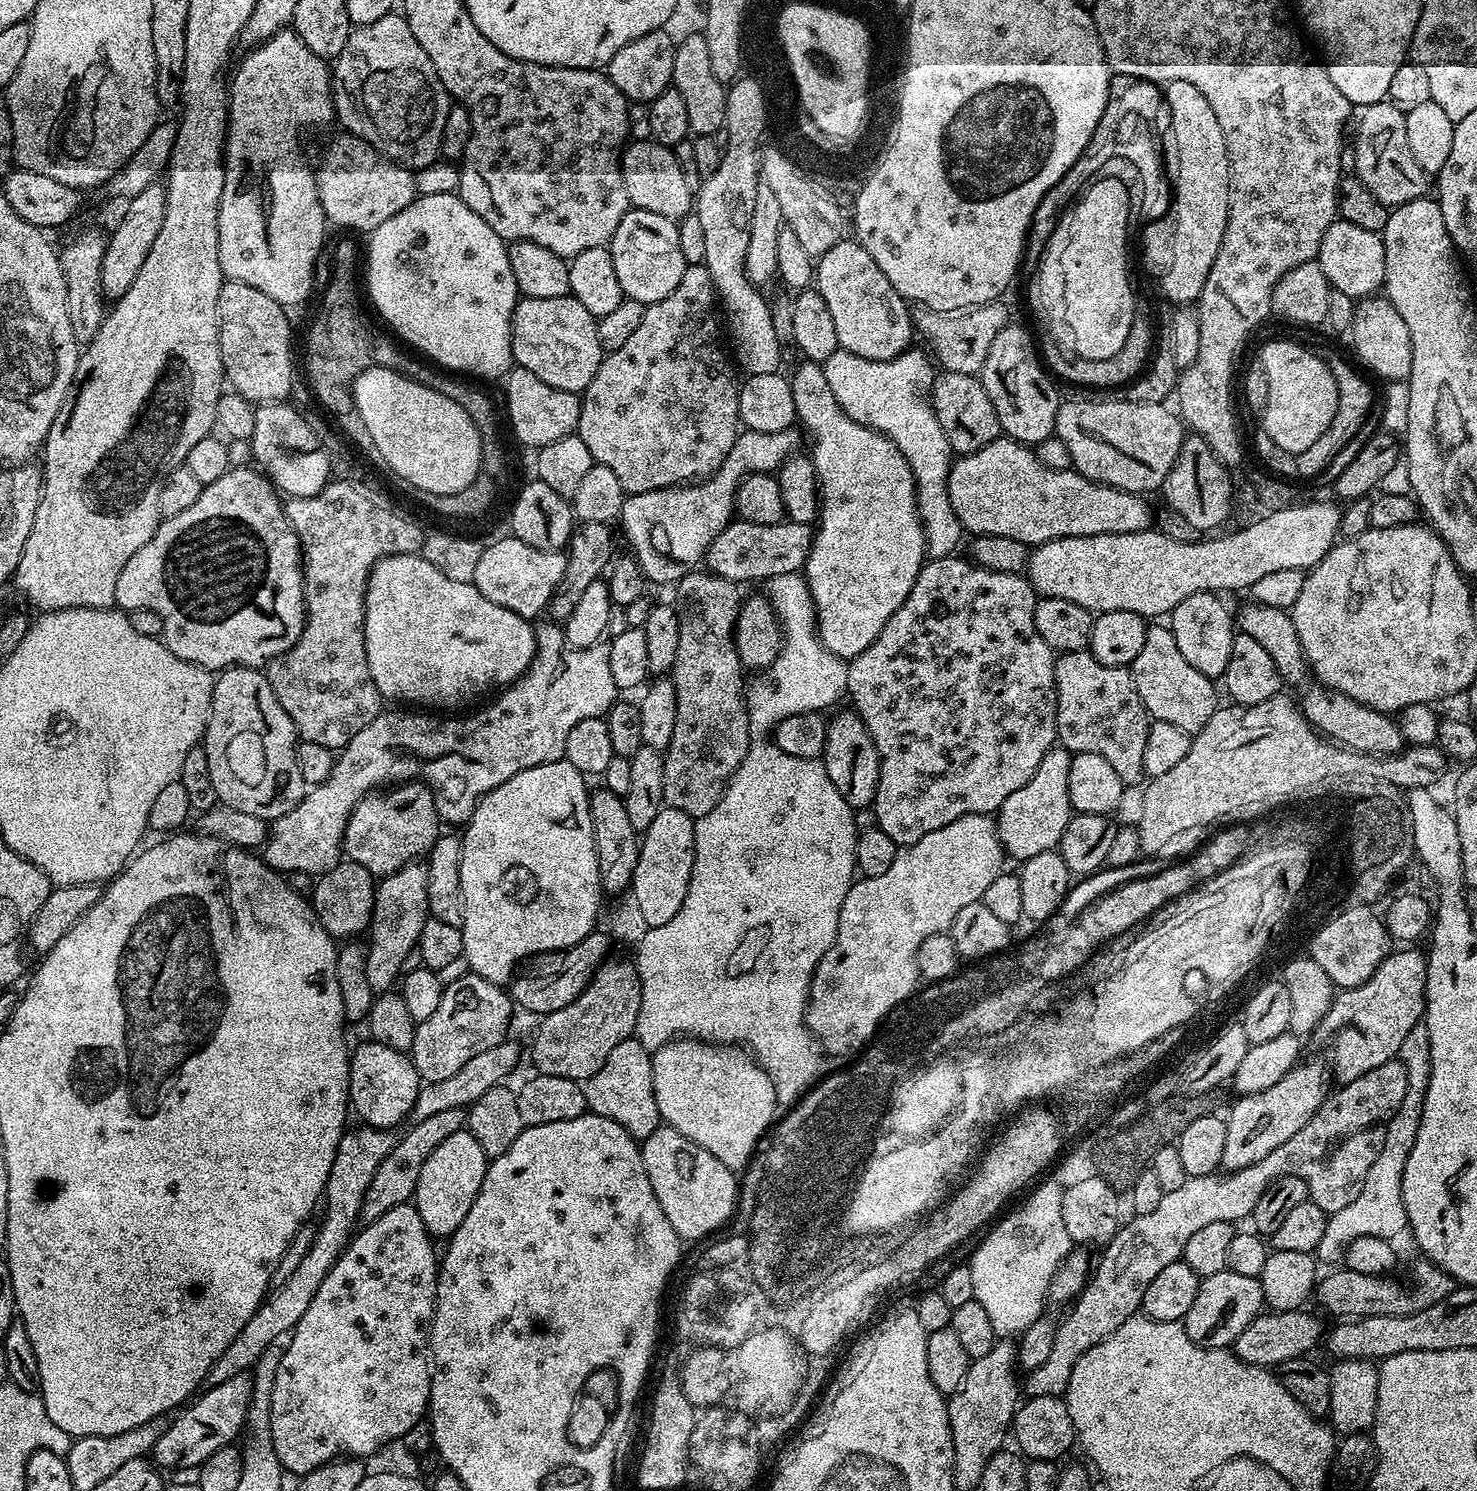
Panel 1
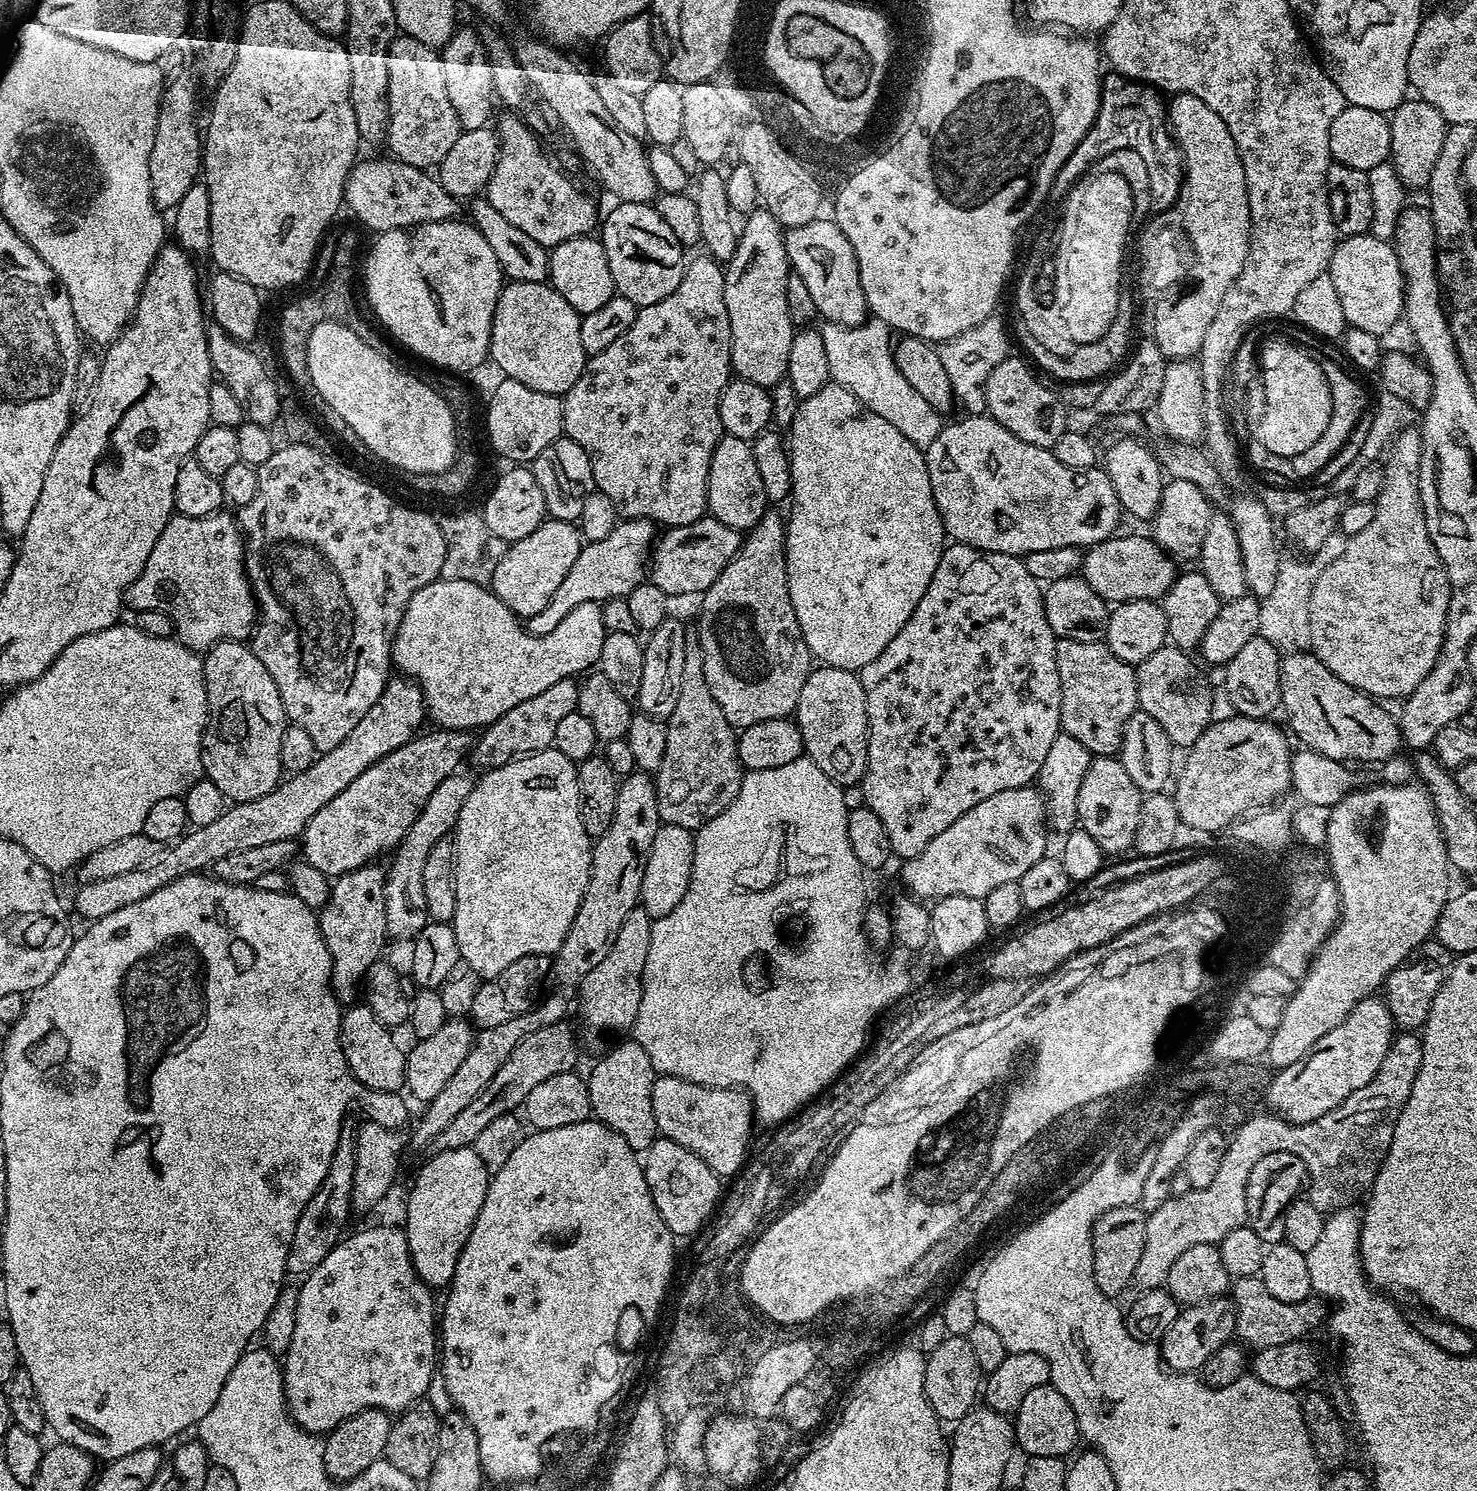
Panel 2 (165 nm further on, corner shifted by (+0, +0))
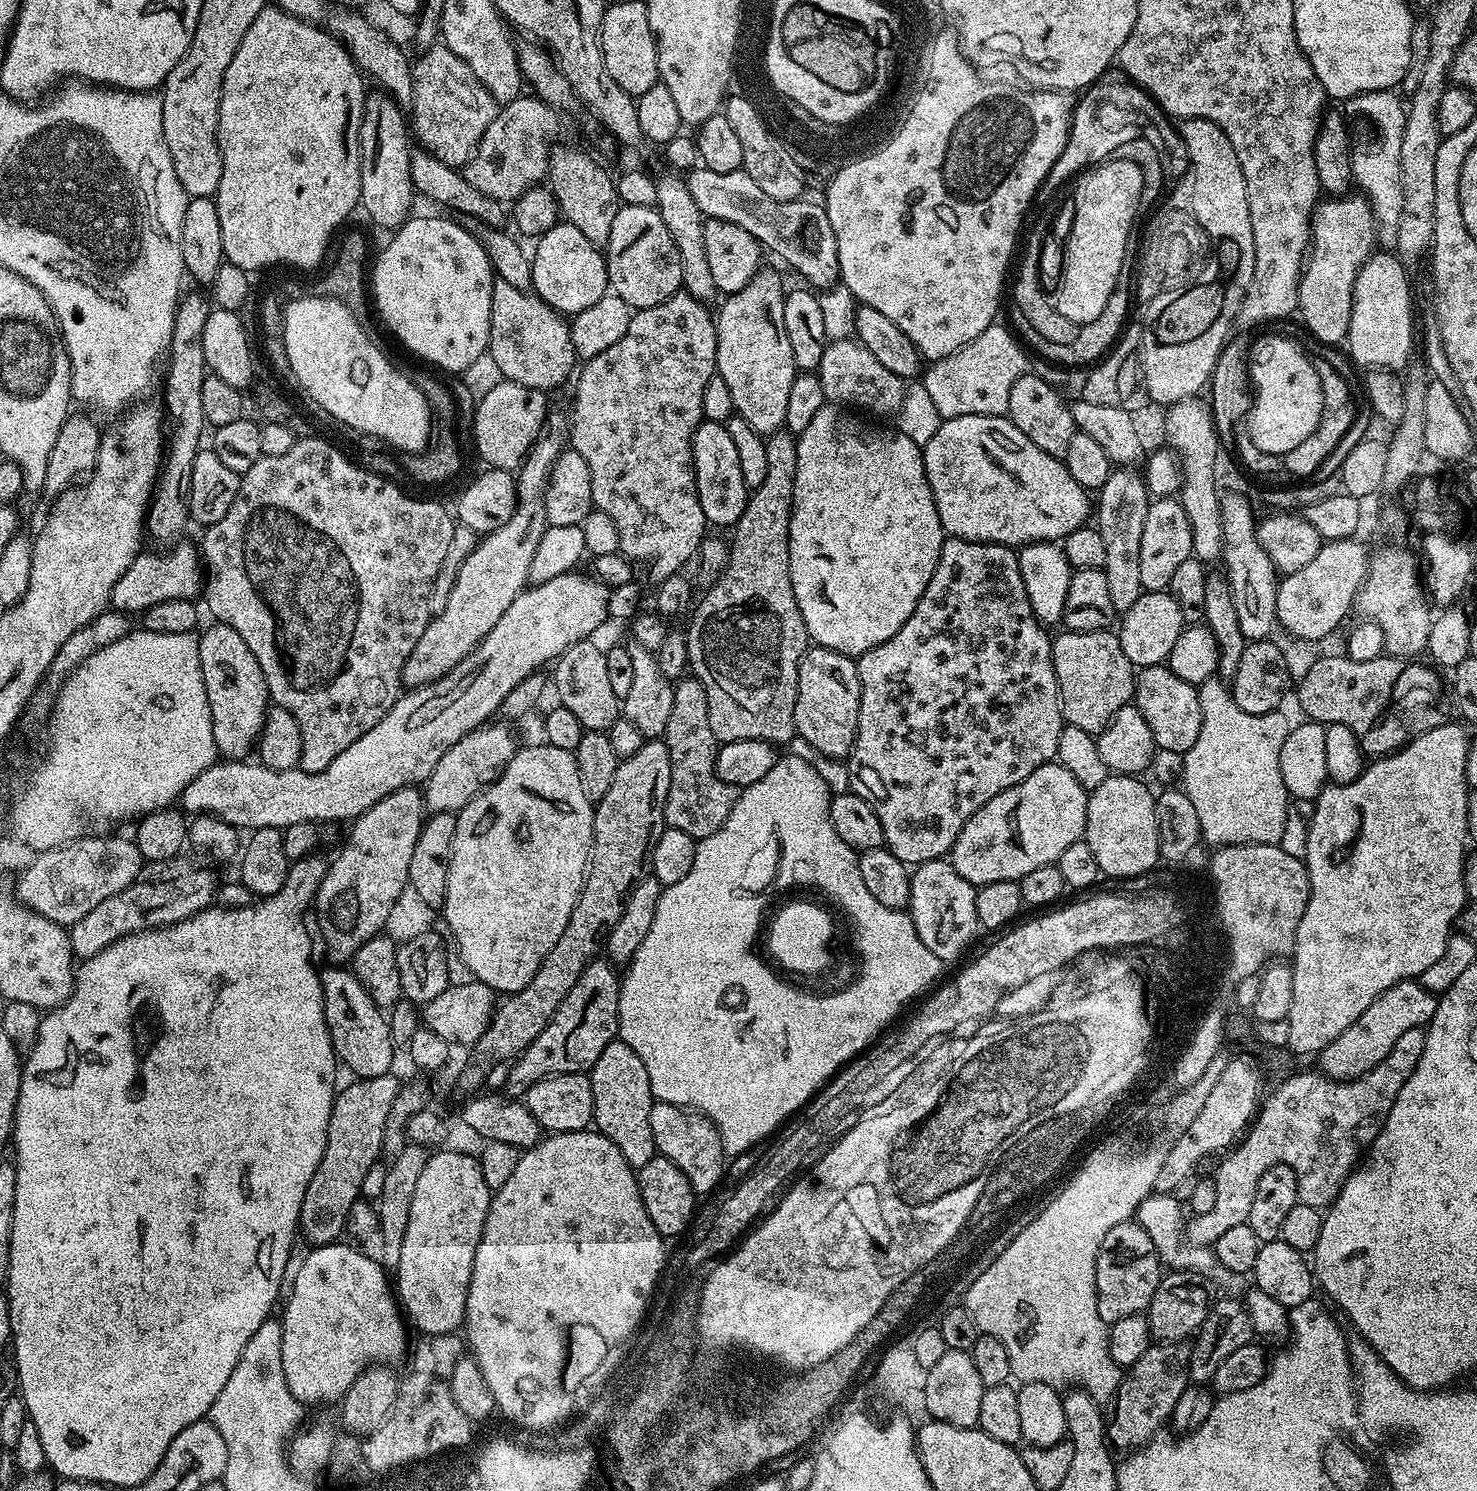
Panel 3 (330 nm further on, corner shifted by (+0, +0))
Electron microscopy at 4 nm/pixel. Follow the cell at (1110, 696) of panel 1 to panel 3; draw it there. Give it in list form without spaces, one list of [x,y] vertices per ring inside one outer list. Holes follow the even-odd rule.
[[[1067,630],[1061,631],[1061,636],[1058,635],[1052,641],[1052,665],[1056,671],[1058,678],[1058,690],[1060,691],[1060,709],[1064,715],[1065,724],[1073,724],[1078,726],[1078,730],[1086,730],[1093,734],[1099,734],[1103,728],[1114,718],[1114,714],[1118,714],[1118,710],[1122,710],[1122,706],[1133,703],[1136,694],[1136,672],[1134,666],[1130,662],[1130,658],[1126,658],[1126,654],[1122,650],[1122,642],[1119,635],[1115,631],[1105,630],[1102,632],[1070,632]]]

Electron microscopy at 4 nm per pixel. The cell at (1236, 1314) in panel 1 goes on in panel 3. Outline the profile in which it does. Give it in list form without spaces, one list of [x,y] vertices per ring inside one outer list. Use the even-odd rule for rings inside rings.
[[[1156,1342],[1127,1369],[1121,1379],[1120,1391],[1114,1397],[1116,1417],[1106,1424],[1106,1435],[1113,1449],[1135,1450],[1148,1443],[1156,1432],[1171,1417],[1174,1402],[1178,1402],[1182,1390],[1190,1383],[1188,1378],[1188,1353],[1184,1346],[1177,1347],[1172,1342]],[[1176,1348],[1180,1348],[1176,1352]]]

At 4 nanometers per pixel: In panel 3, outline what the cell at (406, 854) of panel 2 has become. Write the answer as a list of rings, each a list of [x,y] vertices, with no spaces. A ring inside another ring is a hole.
[[[488,722],[483,728],[475,728],[466,738],[454,742],[442,758],[438,758],[438,766],[428,776],[423,785],[424,806],[429,813],[459,812],[478,795],[482,789],[491,784],[503,772],[504,767],[516,757],[518,743],[509,725],[504,722]]]

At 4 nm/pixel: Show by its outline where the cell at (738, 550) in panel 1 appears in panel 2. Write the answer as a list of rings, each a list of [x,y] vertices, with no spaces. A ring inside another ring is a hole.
[[[707,514],[690,526],[670,528],[663,534],[665,536],[661,540],[659,537],[655,541],[650,553],[650,582],[654,586],[658,586],[658,590],[665,592],[669,598],[692,596],[695,592],[696,595],[702,594],[710,586],[714,586],[718,574],[722,574],[722,570],[726,570],[726,566],[738,554],[742,543],[741,533],[737,529],[726,526],[722,522],[715,520],[713,516]]]

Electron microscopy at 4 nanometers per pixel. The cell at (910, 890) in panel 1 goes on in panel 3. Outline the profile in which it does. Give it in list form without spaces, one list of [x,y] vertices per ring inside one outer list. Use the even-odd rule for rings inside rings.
[[[1059,762],[1043,764],[1030,778],[1018,782],[1018,786],[1010,786],[1010,790],[1002,790],[982,810],[974,813],[962,826],[958,838],[950,853],[950,863],[966,882],[974,885],[1002,882],[1003,880],[1020,881],[1030,870],[1038,870],[1038,866],[1055,864],[1056,859],[1066,850],[1066,846],[1074,846],[1084,835],[1086,826],[1086,806],[1089,789],[1084,788]]]

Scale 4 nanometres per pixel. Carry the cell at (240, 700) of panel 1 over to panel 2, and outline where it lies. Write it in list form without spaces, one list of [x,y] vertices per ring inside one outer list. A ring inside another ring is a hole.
[[[220,640],[207,649],[203,657],[204,685],[208,703],[208,725],[204,728],[202,738],[202,766],[204,776],[229,801],[239,802],[262,798],[273,792],[282,779],[280,755],[282,754],[282,734],[286,727],[286,717],[282,706],[282,694],[270,678],[270,670],[258,662],[251,647],[239,640]]]

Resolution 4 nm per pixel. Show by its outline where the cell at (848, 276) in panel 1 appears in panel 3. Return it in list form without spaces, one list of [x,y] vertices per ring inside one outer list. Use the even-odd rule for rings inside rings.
[[[706,167],[693,168],[687,173],[688,189],[698,202],[704,217],[722,222],[734,222],[742,230],[750,230],[765,249],[781,256],[796,272],[801,272],[816,290],[827,290],[840,280],[838,242],[834,242],[834,226],[822,214],[821,206],[804,200],[776,202],[764,193],[758,182],[749,179],[743,170],[730,174],[714,174]]]

